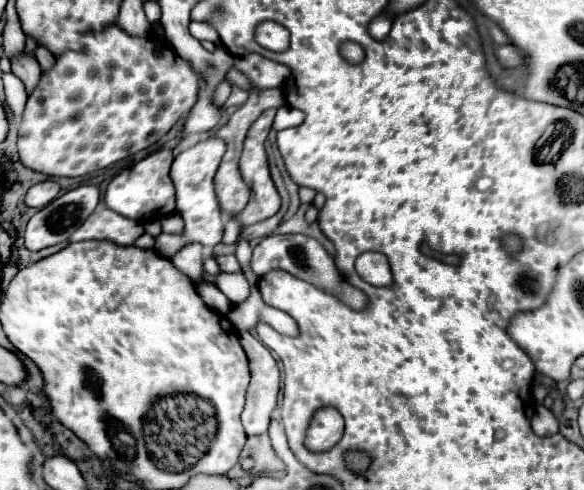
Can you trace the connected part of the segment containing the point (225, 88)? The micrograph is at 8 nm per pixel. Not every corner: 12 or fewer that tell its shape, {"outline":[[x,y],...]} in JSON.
{"outline":[[224,78],[212,94],[214,104],[224,104],[230,96],[232,84]]}

